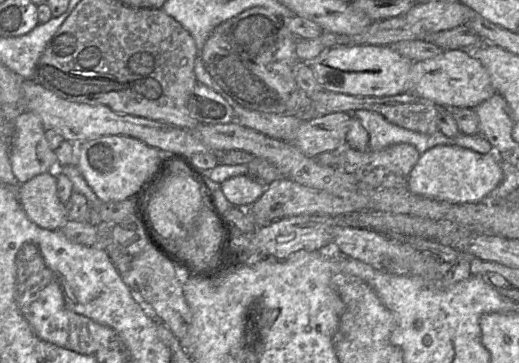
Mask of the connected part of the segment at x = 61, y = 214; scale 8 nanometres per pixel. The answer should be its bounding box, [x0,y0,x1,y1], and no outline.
[19,172,68,230]

